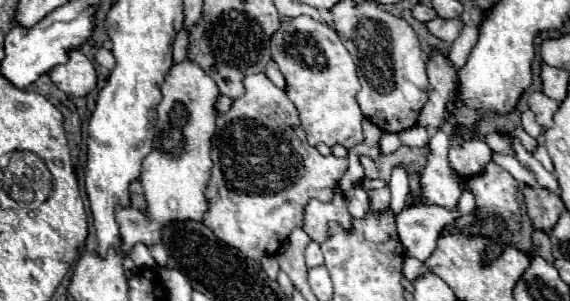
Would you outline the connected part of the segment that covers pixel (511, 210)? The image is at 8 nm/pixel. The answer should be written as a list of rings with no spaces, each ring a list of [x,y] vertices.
[[[488,164],[486,172],[464,182],[464,188],[472,190],[476,196],[476,212],[480,216],[498,214],[508,220],[510,230],[520,228],[518,212],[518,182],[498,164]]]

